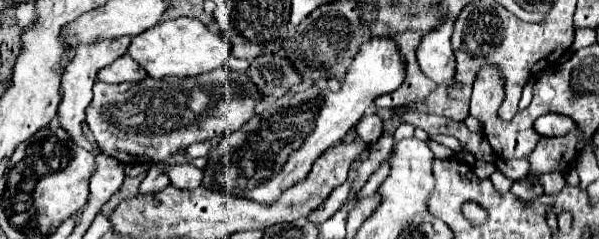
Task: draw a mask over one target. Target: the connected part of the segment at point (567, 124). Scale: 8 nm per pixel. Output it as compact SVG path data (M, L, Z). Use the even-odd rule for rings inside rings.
M545 114L535 122L535 130L541 136L563 136L569 134L573 130L577 130L577 124L573 118L569 116L561 116L561 114Z

